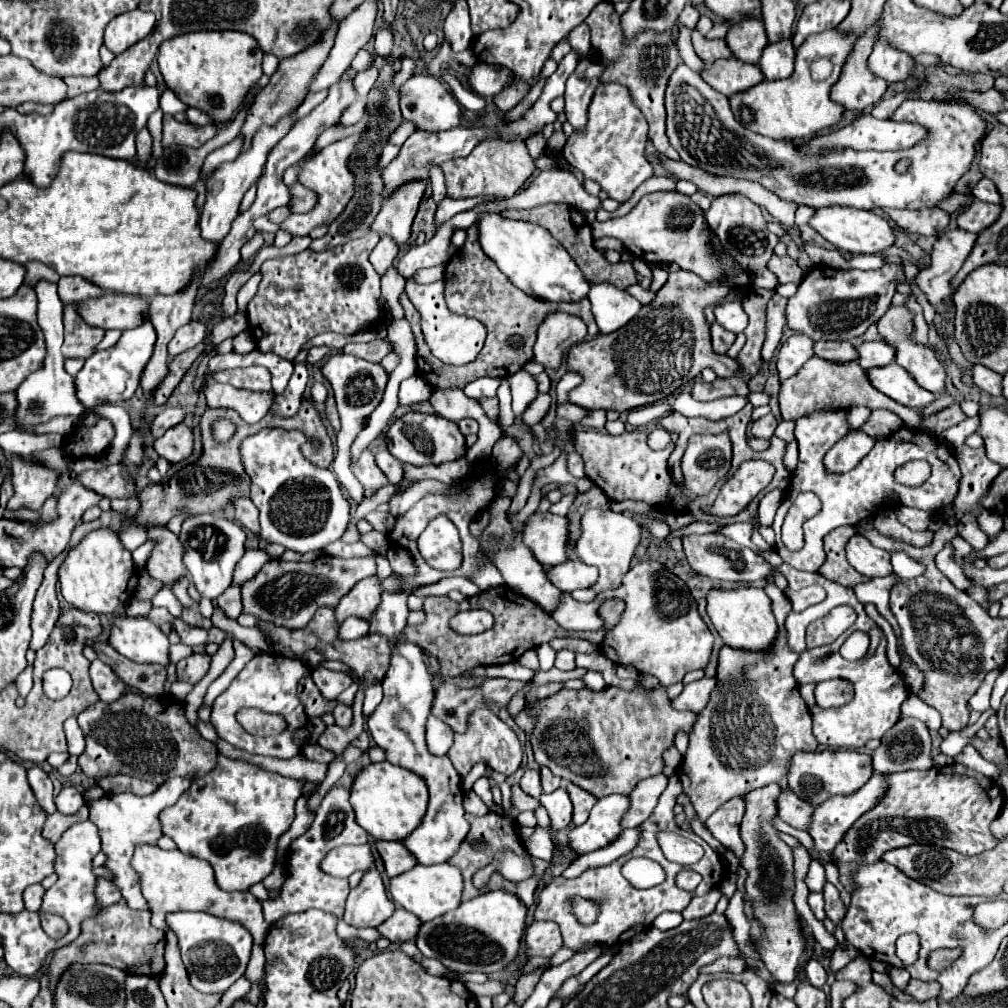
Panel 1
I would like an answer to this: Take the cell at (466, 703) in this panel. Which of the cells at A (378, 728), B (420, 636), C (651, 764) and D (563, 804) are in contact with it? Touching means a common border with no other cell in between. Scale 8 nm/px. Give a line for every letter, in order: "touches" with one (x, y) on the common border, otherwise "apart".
A: touches (434, 695)
B: touches (444, 679)
C: touches (548, 697)
D: apart

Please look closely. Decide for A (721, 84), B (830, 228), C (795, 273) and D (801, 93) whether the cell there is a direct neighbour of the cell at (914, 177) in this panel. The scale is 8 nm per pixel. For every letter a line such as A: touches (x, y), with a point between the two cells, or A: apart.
A: touches (713, 87)
B: touches (845, 206)
C: apart
D: touches (753, 130)

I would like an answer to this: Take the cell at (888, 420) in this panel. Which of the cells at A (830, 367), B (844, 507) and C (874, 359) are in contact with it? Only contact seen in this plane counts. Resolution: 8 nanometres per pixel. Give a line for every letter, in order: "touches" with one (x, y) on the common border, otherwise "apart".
A: touches (891, 412)
B: touches (892, 432)
C: apart

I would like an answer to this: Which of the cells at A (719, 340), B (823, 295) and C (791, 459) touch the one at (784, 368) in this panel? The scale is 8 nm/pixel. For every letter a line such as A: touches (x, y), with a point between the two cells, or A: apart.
A: apart
B: touches (805, 334)
C: apart

